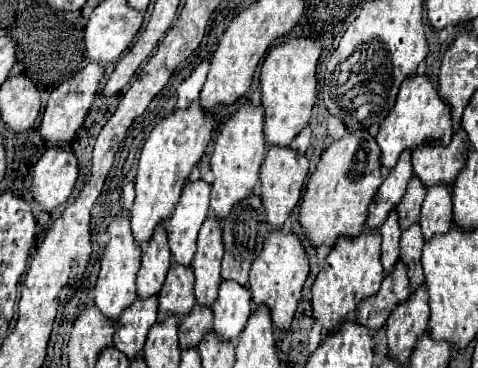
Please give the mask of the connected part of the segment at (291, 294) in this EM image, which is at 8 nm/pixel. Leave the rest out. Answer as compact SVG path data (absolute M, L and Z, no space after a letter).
M281 228L273 230L265 240L261 254L257 256L257 260L253 260L251 274L249 274L249 288L257 304L267 304L271 308L273 324L277 328L283 330L289 328L307 274L309 274L309 260L307 260L305 246L301 244L301 238L291 230L289 232L283 232Z

